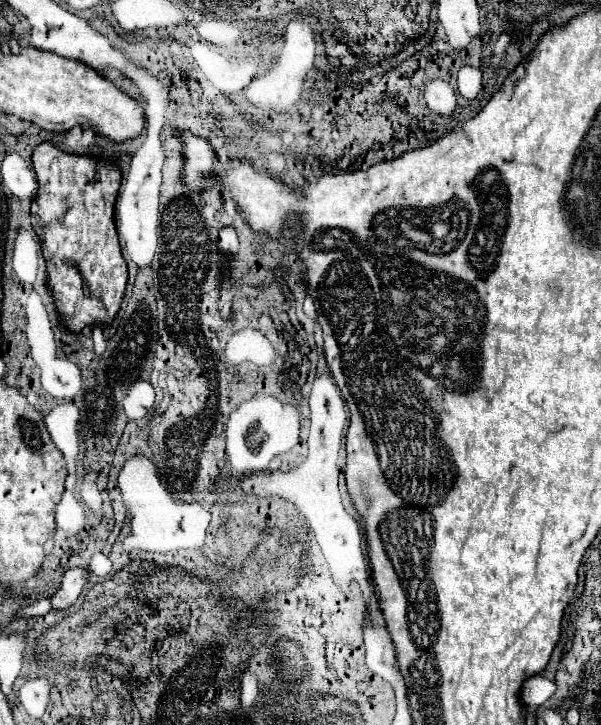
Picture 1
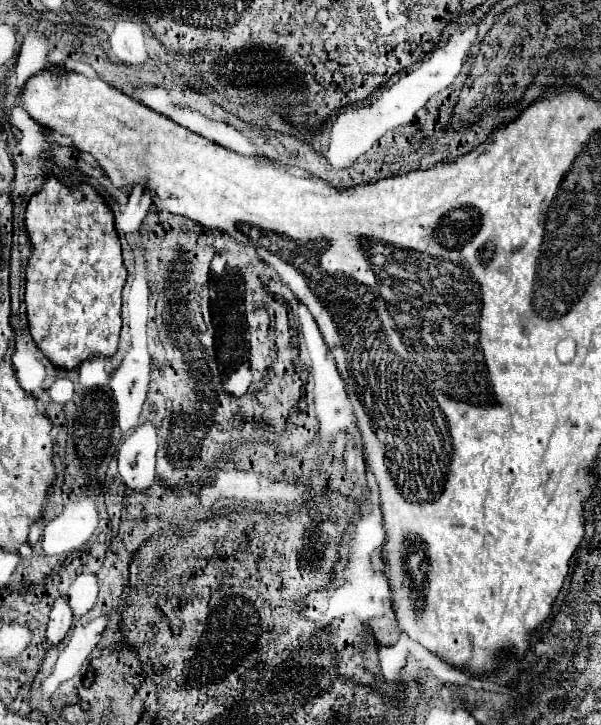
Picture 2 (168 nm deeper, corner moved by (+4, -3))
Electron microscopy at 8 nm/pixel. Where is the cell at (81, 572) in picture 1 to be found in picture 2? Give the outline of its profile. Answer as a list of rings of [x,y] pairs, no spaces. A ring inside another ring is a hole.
[[[67,598],[55,600],[55,606],[51,608],[51,618],[47,624],[47,642],[49,646],[57,646],[71,628],[71,608]]]

